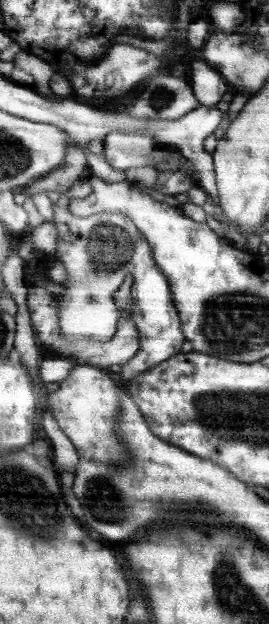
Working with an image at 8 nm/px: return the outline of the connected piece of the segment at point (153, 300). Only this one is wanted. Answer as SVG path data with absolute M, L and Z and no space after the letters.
M77 181L70 191L60 194L56 202L55 211L57 216L52 221L58 233L58 244L55 256L63 263L67 271L67 282L64 283L65 291L57 296L60 303L60 327L61 331L69 339L97 339L97 341L109 341L115 337L117 327L120 323L121 313L115 305L115 293L117 289L124 285L125 281L131 281L131 319L135 323L140 339L139 351L127 363L122 365L123 373L120 379L131 379L137 374L143 374L149 369L160 365L161 362L168 360L181 352L181 345L187 341L184 335L183 325L180 321L180 313L177 311L173 297L171 297L171 287L164 273L159 271L160 266L156 263L155 253L152 246L146 239L131 217L125 213L101 211L89 216L75 215L75 206L80 202L89 199L93 195L92 183Z

